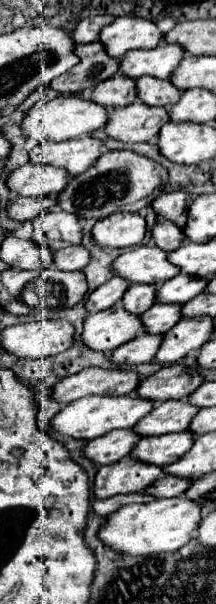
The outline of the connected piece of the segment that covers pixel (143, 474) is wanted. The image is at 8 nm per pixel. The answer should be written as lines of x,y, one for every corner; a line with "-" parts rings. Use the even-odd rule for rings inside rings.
125,456
125,460
109,466
101,466
95,476
93,494
95,498
109,498
117,494
143,492
149,484
153,484
163,470
153,464
139,464

